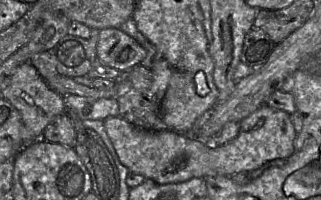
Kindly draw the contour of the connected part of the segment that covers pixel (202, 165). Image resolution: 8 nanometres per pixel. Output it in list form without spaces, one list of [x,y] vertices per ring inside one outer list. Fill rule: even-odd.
[[[265,104],[241,120],[238,135],[222,146],[203,142],[187,133],[143,130],[120,116],[106,118],[104,126],[121,163],[130,172],[158,184],[179,183],[195,177],[232,176],[258,169],[269,161],[289,158],[293,154],[296,137],[290,115]]]

